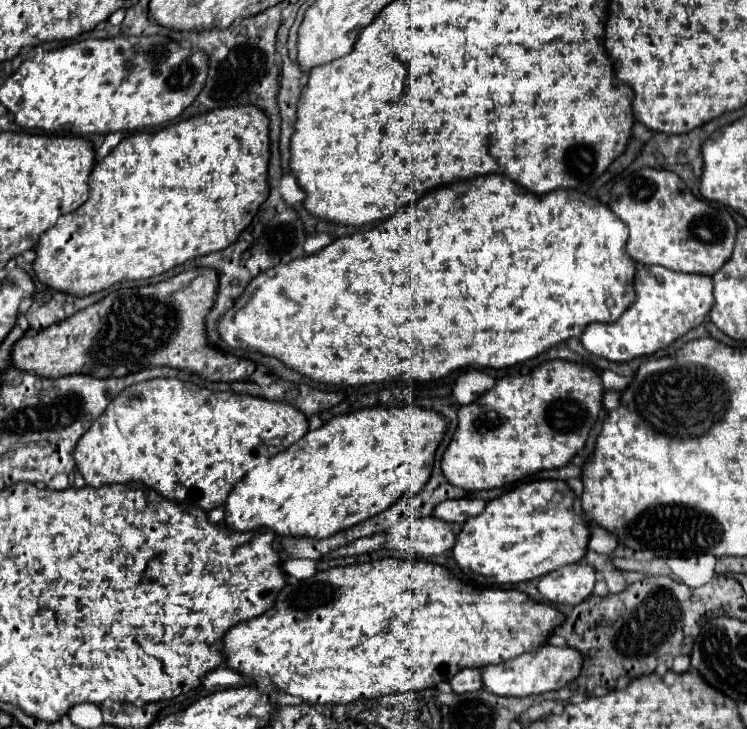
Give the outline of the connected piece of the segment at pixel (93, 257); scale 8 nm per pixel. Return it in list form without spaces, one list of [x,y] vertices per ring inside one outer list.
[[[231,106],[231,108],[217,108],[213,112],[205,112],[201,116],[193,116],[187,120],[181,120],[177,124],[171,124],[159,132],[147,134],[147,132],[135,132],[133,136],[125,136],[113,152],[109,152],[101,162],[97,162],[89,176],[89,198],[85,204],[81,204],[75,212],[65,214],[57,220],[57,224],[47,230],[41,240],[37,242],[33,270],[41,284],[49,286],[51,290],[65,292],[71,296],[89,296],[93,292],[105,290],[121,280],[141,280],[151,278],[161,272],[167,272],[179,264],[183,264],[189,258],[199,258],[203,254],[213,254],[219,250],[225,250],[229,244],[237,240],[237,236],[251,224],[255,218],[261,202],[269,196],[269,184],[267,184],[267,166],[269,166],[269,120],[263,116],[263,112],[255,106]]]

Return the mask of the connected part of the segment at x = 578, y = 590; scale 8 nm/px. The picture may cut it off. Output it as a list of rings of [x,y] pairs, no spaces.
[[[585,562],[557,568],[545,574],[537,584],[541,596],[555,606],[581,604],[593,592],[593,586],[595,586],[595,570]]]

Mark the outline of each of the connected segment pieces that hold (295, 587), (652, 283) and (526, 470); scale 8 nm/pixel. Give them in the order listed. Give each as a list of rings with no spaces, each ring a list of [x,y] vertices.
[[[383,558],[383,560],[373,560],[367,564],[329,568],[325,572],[317,572],[313,578],[289,582],[277,594],[273,606],[267,612],[263,612],[257,618],[239,622],[237,626],[229,628],[223,634],[223,658],[225,658],[225,666],[229,670],[235,670],[237,674],[249,676],[249,678],[265,678],[271,684],[275,684],[275,688],[279,692],[299,696],[307,704],[349,704],[349,702],[359,700],[361,696],[367,700],[367,698],[381,698],[385,694],[395,694],[395,692],[433,688],[443,680],[451,680],[463,668],[483,668],[489,664],[501,664],[501,662],[513,660],[515,656],[521,656],[523,652],[531,652],[537,646],[545,644],[549,634],[553,632],[555,626],[561,624],[561,620],[563,620],[563,616],[553,606],[539,604],[523,592],[503,590],[503,588],[473,588],[437,564],[421,562],[421,560],[407,562],[407,560],[399,560],[399,558]]]
[[[639,266],[633,280],[635,302],[621,314],[619,320],[609,324],[589,324],[581,336],[581,344],[587,352],[601,356],[611,362],[629,362],[633,358],[643,358],[655,354],[657,350],[667,348],[679,336],[687,334],[691,328],[699,326],[713,306],[713,280],[703,274],[683,274],[675,270],[667,270],[663,266]]]
[[[567,360],[545,362],[533,368],[527,376],[499,378],[495,386],[487,390],[479,400],[459,408],[457,430],[441,458],[441,470],[453,486],[467,492],[477,492],[501,488],[543,470],[561,468],[569,464],[569,460],[579,450],[583,450],[591,426],[599,418],[601,396],[603,384],[599,380],[599,374],[587,366],[579,366]]]

